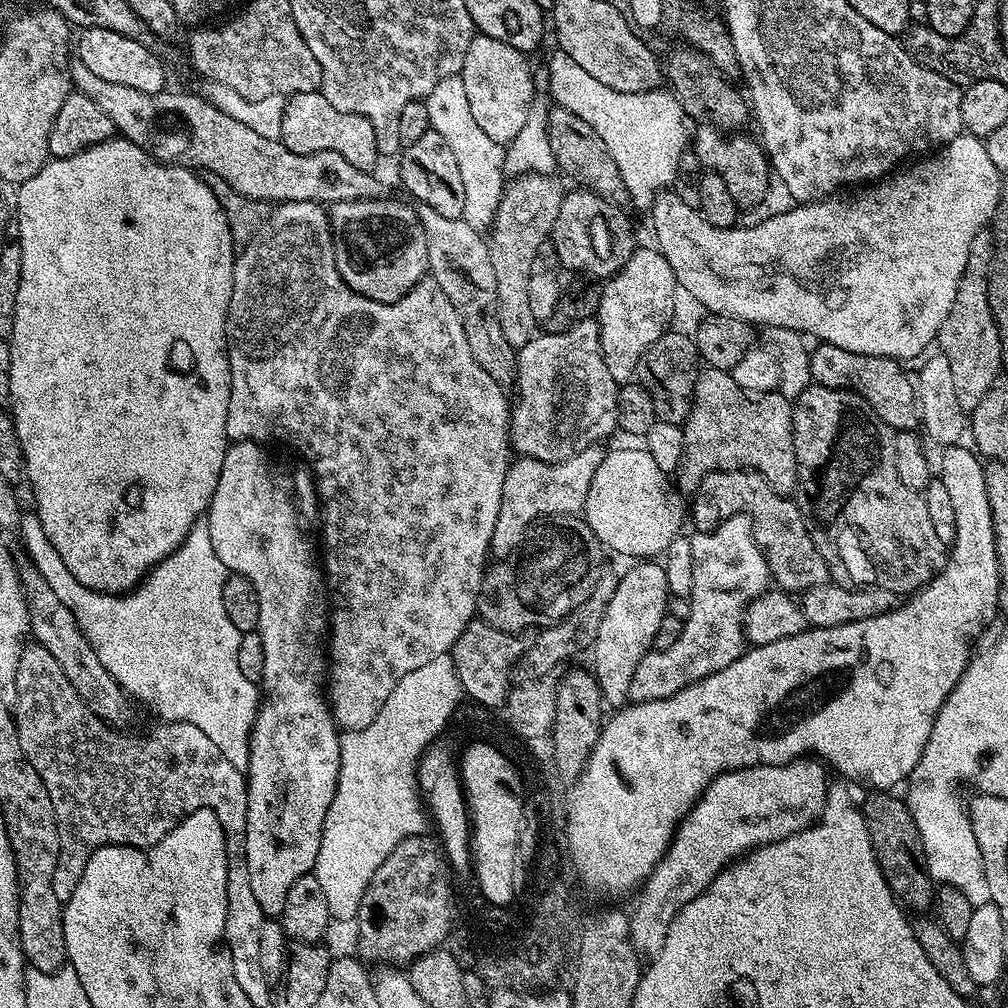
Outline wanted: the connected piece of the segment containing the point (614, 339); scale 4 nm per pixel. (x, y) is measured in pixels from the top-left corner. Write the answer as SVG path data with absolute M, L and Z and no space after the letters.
M652 246L637 247L626 266L622 266L622 270L601 287L600 305L594 319L600 328L600 345L606 358L606 370L610 370L610 378L614 378L617 385L623 386L635 377L642 354L654 342L658 342L658 338L669 327L668 319L672 316L672 299L675 298L676 292L678 293L678 285L670 262Z

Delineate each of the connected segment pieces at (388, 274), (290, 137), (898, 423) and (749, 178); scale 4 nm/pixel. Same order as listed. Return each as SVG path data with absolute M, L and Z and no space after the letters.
M388 199L338 202L327 209L328 223L332 225L336 268L340 271L341 278L348 283L350 290L383 304L393 304L403 296L409 295L412 289L425 279L428 272L426 234L422 230L419 218L416 217L415 207L407 208L396 200Z
M319 91L294 93L287 97L280 140L294 154L318 154L322 150L334 150L342 154L350 166L358 166L358 170L363 172L372 172L376 160L381 159L378 142L374 138L374 126L370 126L370 122L358 114L346 114L330 106Z
M817 343L809 351L810 374L813 384L821 384L827 388L846 388L858 393L896 432L911 432L918 424L918 401L914 380L906 371L903 363L890 356L875 356L874 354L854 354L850 350L842 350L842 346Z
M701 124L690 136L690 151L698 158L701 169L716 172L718 178L724 179L730 190L730 198L734 198L737 209L753 208L767 193L770 183L770 165L768 155L764 152L759 139L744 134L729 134L709 124Z

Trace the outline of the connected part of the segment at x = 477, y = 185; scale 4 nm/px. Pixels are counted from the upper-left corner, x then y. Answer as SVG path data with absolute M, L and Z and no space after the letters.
M470 110L468 120L452 120L452 124L440 124L440 128L434 132L441 134L442 138L446 138L446 142L450 143L454 158L457 159L458 170L461 171L462 188L465 191L465 205L461 220L481 232L489 229L506 186L504 172L506 176L508 152L505 145L487 137L479 129L478 122L475 122L474 114Z

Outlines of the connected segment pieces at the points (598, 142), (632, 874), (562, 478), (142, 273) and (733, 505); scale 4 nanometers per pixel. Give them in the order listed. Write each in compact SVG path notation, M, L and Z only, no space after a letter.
M549 107L548 137L550 150L556 159L557 169L565 172L573 180L577 189L598 194L598 198L606 198L606 202L621 206L629 203L626 182L622 182L622 174L618 174L618 166L614 166L614 158L606 150L606 142L598 138L598 133L587 122L582 122L578 114L565 108Z
M948 446L943 449L938 460L938 479L946 490L950 490L950 499L954 505L956 515L956 536L951 542L944 568L924 588L911 593L909 604L899 606L883 612L877 616L867 616L854 622L846 622L842 626L829 628L809 627L803 632L794 634L790 638L782 638L778 642L757 644L749 647L744 655L739 656L730 666L686 686L678 694L661 700L647 700L641 704L632 702L619 710L613 711L613 716L607 717L601 727L600 737L594 750L588 755L584 763L586 770L583 778L578 778L576 797L574 797L574 812L570 818L570 826L566 826L568 845L566 856L572 859L578 875L584 879L588 888L601 892L604 896L620 896L623 892L635 893L644 884L658 862L672 845L676 830L681 820L688 815L689 810L696 805L697 800L710 786L714 778L723 772L733 772L739 768L753 768L755 764L788 764L791 760L804 757L819 758L829 769L837 768L845 781L853 785L865 784L868 790L892 790L895 784L903 785L909 774L918 766L918 758L922 758L922 750L926 750L926 742L930 738L930 730L934 726L934 718L942 710L942 702L954 690L954 686L962 678L968 668L968 661L973 655L972 640L976 640L984 632L984 627L998 616L1000 602L1000 571L998 570L998 554L994 542L994 526L990 514L990 502L986 502L986 482L984 481L984 464L981 457L971 447Z
M593 446L557 464L547 464L529 456L513 459L502 482L502 502L498 510L498 522L494 522L491 555L496 558L511 557L524 531L528 527L531 529L539 516L556 518L561 514L579 513L584 507L590 482L604 454L603 447Z
M113 138L102 142L98 146L90 146L70 158L61 160L52 158L47 164L34 174L26 183L19 185L16 197L18 206L16 207L16 219L14 221L15 231L20 231L18 243L22 250L22 274L20 275L20 285L18 286L18 302L14 306L14 330L8 340L8 353L10 354L10 390L8 399L10 401L10 411L12 421L18 434L18 442L24 451L24 472L26 480L32 483L32 496L36 499L34 514L40 520L42 530L46 538L50 538L50 546L58 550L62 562L66 562L66 570L95 592L107 592L109 594L127 594L137 587L147 577L156 565L164 561L170 553L180 548L180 544L190 534L190 530L195 524L201 523L202 517L207 513L210 502L214 498L214 490L218 486L218 478L222 470L222 462L226 458L226 450L230 443L226 434L226 414L230 406L230 366L228 365L228 307L232 297L232 265L236 263L237 253L234 251L230 226L226 222L226 214L214 198L214 194L208 189L203 179L195 171L181 168L179 166L169 166L161 164L158 160L153 160L148 153L143 152L134 142L123 138Z
M741 470L739 472L710 472L704 481L698 486L698 490L690 500L690 520L696 523L695 527L702 532L710 532L717 528L722 521L731 516L746 515L752 519L752 537L756 539L756 545L760 547L760 553L768 563L768 575L773 581L776 580L781 589L789 594L803 594L809 588L817 588L829 579L828 567L818 554L818 550L812 541L812 534L808 530L804 515L800 513L800 507L795 499L780 496L772 489L763 476L757 472Z

